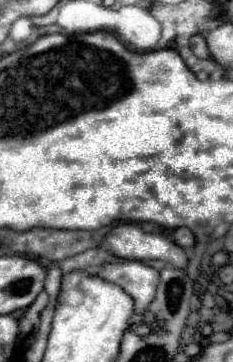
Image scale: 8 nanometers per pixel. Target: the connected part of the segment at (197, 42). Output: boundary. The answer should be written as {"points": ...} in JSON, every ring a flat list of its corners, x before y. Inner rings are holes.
{"points":[[194,34,192,40,190,40,190,44,192,44,192,52,194,52,198,58,210,58,210,50,208,50,206,40,204,40,202,34]]}

